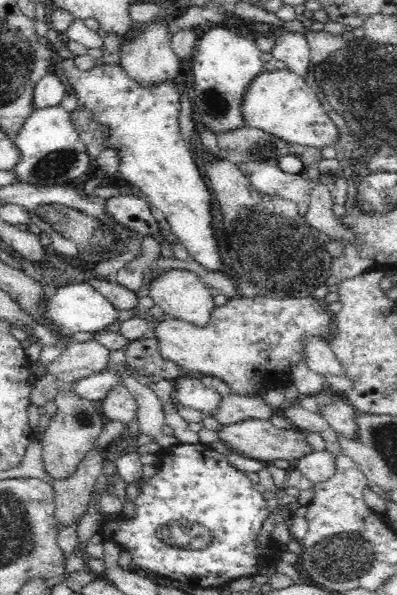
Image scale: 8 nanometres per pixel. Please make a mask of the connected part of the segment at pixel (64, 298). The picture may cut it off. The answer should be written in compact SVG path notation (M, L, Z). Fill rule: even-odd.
M87 282L67 284L51 287L53 295L46 294L46 309L58 325L66 332L100 332L109 329L116 329L122 321L118 322L117 309L101 292L98 292Z

